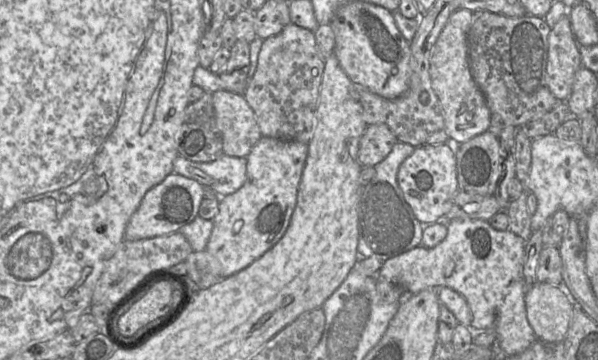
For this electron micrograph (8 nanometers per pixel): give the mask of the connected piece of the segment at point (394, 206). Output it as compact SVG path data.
M397 142L388 156L374 166L374 176L366 185L361 186L357 246L359 258L378 258L386 261L421 245L423 230L427 224L416 219L397 182L400 165L414 149L410 144Z

